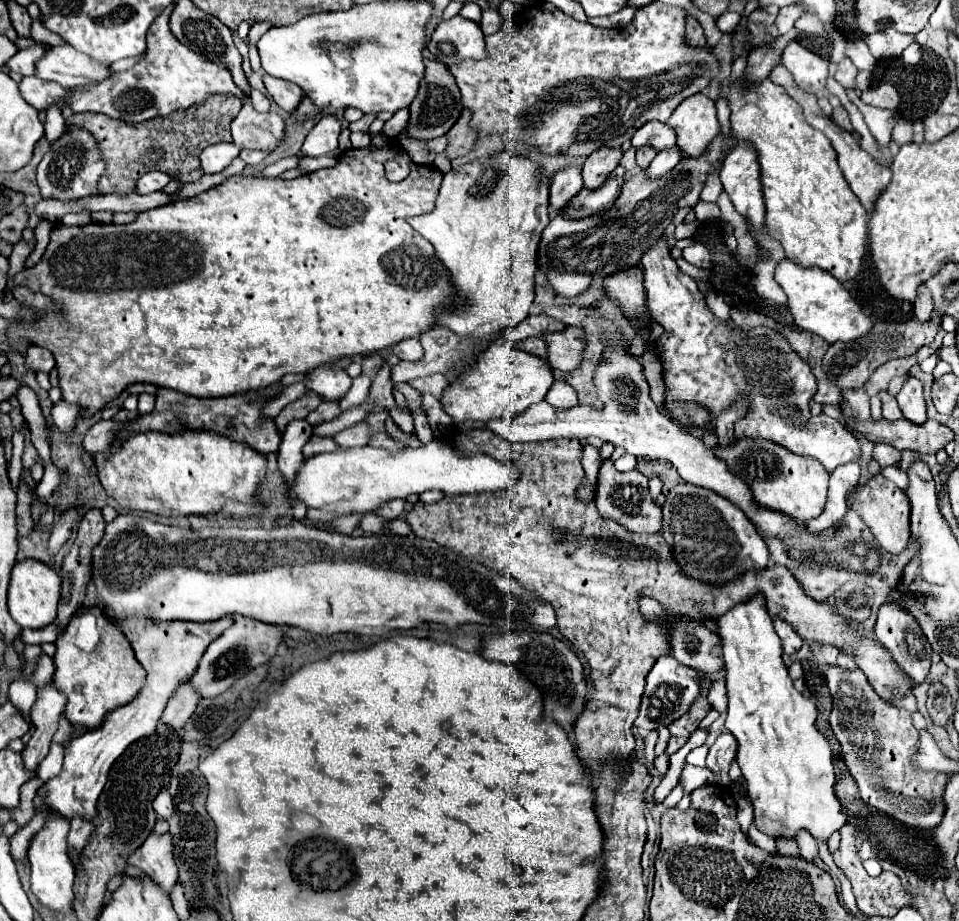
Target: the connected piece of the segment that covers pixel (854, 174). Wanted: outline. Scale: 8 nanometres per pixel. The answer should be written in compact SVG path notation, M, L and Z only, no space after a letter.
M778 65L778 67L774 69L774 73L770 75L770 79L772 79L774 83L784 85L784 87L786 87L786 91L790 93L790 97L802 105L806 121L808 121L814 129L822 131L822 133L830 139L832 147L834 147L834 149L836 149L836 153L838 153L838 163L840 163L840 169L842 169L842 173L844 173L844 179L848 181L848 185L852 187L852 191L858 195L858 199L862 201L862 205L866 207L866 211L868 211L868 213L872 213L872 209L874 209L874 201L876 201L876 197L878 197L878 191L882 191L882 189L890 183L892 171L890 171L890 169L886 169L886 167L876 165L876 163L872 161L872 157L870 157L870 155L868 155L868 153L858 145L858 141L854 139L854 135L852 135L852 133L846 133L846 131L842 131L838 125L834 125L834 123L832 123L832 119L830 119L828 115L824 115L824 113L822 113L822 109L818 107L818 99L816 99L816 95L810 95L810 93L806 93L806 91L798 89L798 85L794 85L794 79L790 77L790 73L788 73L782 65Z

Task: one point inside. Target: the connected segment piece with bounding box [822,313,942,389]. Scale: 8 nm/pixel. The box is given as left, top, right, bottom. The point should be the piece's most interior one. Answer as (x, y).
(848, 365)

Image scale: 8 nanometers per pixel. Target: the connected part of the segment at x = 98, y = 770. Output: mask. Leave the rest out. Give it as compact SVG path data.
M224 617L222 621L210 623L190 623L190 621L170 621L158 625L146 625L142 619L126 619L122 621L122 633L128 637L138 663L146 669L146 685L128 705L120 707L114 713L106 715L106 721L100 729L88 731L80 737L74 737L64 749L64 765L58 777L46 781L34 799L34 817L20 827L10 837L10 855L16 863L24 863L28 859L28 849L38 831L46 827L48 815L58 815L68 821L80 817L84 821L92 821L96 817L96 803L106 785L112 763L138 739L148 737L156 731L158 719L166 707L166 703L174 697L176 689L188 681L204 655L206 647L224 633L234 623L232 617Z

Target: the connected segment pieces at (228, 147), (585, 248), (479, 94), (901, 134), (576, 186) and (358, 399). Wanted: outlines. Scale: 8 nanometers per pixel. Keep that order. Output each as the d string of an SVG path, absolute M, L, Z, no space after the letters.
M222 143L222 145L210 145L202 151L200 163L204 173L220 173L224 171L236 157L240 149L234 143Z
M722 135L712 141L706 155L680 161L674 169L680 177L672 175L672 181L668 181L668 177L662 177L662 181L646 181L646 175L638 173L622 185L622 193L610 209L584 219L556 215L544 229L538 247L538 269L546 273L554 291L564 297L576 297L586 291L594 279L606 279L618 271L642 267L642 255L662 239L672 215L680 207L696 205L702 181L706 181L708 171L716 167L714 163L718 163L720 153Z
M532 1L526 7L532 9L522 9L518 13L528 13L528 15L514 15L510 19L504 21L502 29L498 29L496 33L486 37L486 49L488 49L488 59L482 61L464 61L460 65L450 67L452 75L456 77L456 83L460 87L462 93L462 105L466 109L472 111L472 119L470 119L470 129L478 135L478 137L488 137L494 133L502 133L500 139L504 139L504 133L522 133L522 139L516 137L516 141L520 145L528 145L544 155L570 155L570 157L588 157L594 151L602 149L602 147L610 147L610 149L618 149L624 141L630 141L632 135L636 133L638 127L642 127L646 121L668 121L670 115L674 113L674 109L690 95L700 93L706 87L706 79L708 83L712 79L718 79L718 61L712 55L712 51L708 51L706 47L702 49L690 49L684 43L684 19L686 19L686 11L680 7L670 7L664 3L650 3L642 9L636 11L632 23L628 23L626 27L620 29L604 29L604 27L594 27L590 23L580 23L568 15L564 15L558 7L554 7L552 3L546 1Z
M896 119L894 131L892 131L892 141L896 145L904 145L912 141L912 123L906 119Z
M580 165L566 167L558 171L550 183L550 207L556 213L562 213L570 201L578 195L578 191L584 187L582 175L580 175Z
M366 375L356 377L354 383L352 383L352 387L350 387L350 391L346 393L346 397L338 401L340 403L340 411L348 411L352 407L364 405L366 399L368 399L368 395L370 395L370 383L372 381Z

